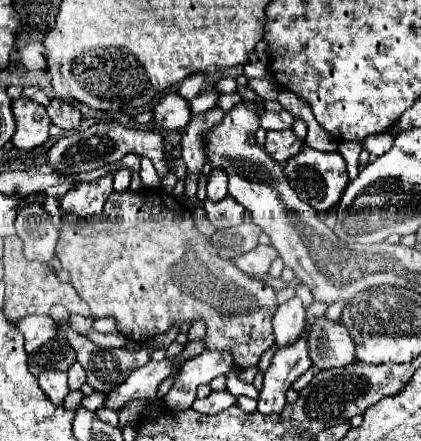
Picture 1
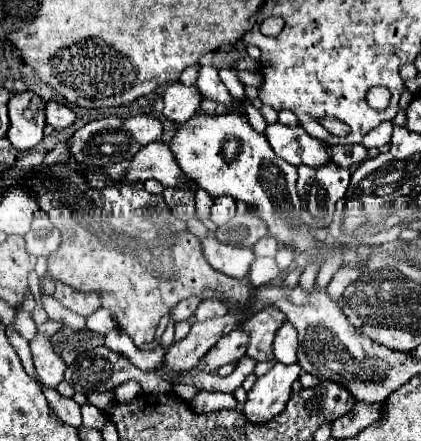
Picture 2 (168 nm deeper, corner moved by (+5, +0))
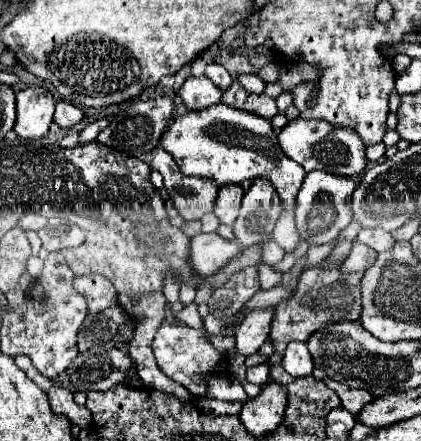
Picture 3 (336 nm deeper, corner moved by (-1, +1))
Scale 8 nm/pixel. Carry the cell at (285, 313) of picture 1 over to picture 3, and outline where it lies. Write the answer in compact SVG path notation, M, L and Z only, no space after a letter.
M290 342L288 348L286 348L286 352L284 352L282 366L294 378L310 376L312 370L314 370L314 362L312 362L312 356L310 356L306 344L302 344L302 342Z

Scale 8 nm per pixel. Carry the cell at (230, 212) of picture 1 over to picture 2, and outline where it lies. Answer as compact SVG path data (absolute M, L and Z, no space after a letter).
M216 197L210 213L210 221L214 221L218 227L226 225L236 213L236 201L232 197Z

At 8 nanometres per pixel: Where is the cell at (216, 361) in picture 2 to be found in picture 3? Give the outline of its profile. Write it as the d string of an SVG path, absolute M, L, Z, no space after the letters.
M258 308L256 312L252 310L242 324L236 330L236 350L244 356L252 356L260 350L260 346L266 342L270 334L270 324L272 324L274 308Z

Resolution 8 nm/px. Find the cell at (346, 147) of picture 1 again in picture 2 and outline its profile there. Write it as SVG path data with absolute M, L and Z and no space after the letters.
M392 121L380 123L376 129L372 129L372 133L368 133L368 137L364 137L362 145L364 145L366 149L388 145L388 141L390 141L390 137L392 137L392 129L394 129L394 123L392 123Z

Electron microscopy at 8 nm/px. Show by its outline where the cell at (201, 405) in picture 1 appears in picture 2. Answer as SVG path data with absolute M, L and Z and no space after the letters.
M200 391L192 401L190 407L196 413L214 413L222 409L236 409L238 401L230 393L204 393Z

